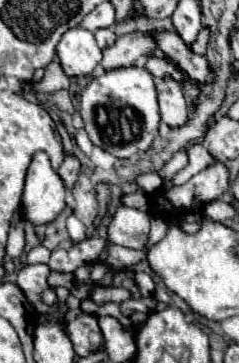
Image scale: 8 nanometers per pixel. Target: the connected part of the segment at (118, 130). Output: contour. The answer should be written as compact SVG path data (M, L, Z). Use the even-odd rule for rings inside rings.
M144 66L104 72L102 76L90 80L90 84L82 90L80 114L94 146L100 146L116 158L132 158L138 152L146 152L160 126L160 110L152 74L148 74Z

